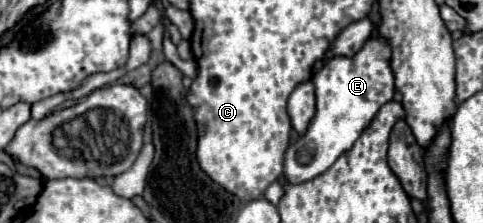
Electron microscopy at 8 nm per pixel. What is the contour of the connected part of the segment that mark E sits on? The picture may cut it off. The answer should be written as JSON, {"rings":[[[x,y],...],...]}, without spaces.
{"rings":[[[373,37],[357,55],[331,59],[319,75],[313,77],[317,107],[307,131],[285,151],[283,177],[287,183],[299,185],[329,169],[343,151],[353,147],[355,139],[363,133],[363,127],[375,117],[375,111],[393,99],[395,87],[387,59],[391,59],[391,47],[387,47],[385,39]]]}

